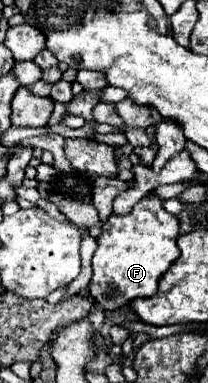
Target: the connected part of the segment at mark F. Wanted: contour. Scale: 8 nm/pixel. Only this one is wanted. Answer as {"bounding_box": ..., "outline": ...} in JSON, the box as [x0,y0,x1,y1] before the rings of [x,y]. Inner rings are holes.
{"bounding_box":[89,191,179,309],"outline":[[[153,191],[143,197],[127,215],[109,215],[97,237],[97,251],[93,255],[93,277],[89,293],[103,309],[119,309],[135,297],[151,297],[157,293],[159,277],[179,257],[177,237],[179,219],[163,209],[163,199]]]}

